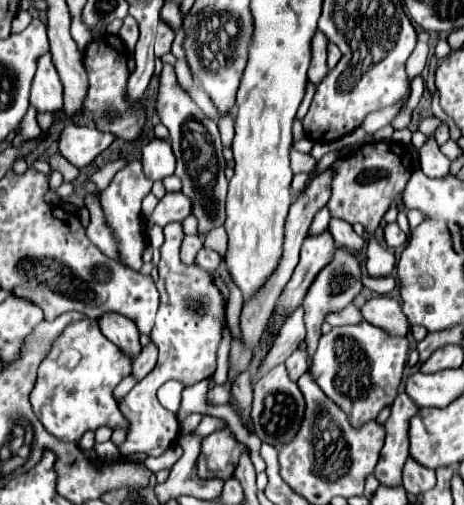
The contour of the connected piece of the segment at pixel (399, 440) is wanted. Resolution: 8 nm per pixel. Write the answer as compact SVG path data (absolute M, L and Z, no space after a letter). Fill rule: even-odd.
M400 390L394 404L390 418L386 420L386 444L380 452L380 460L376 464L374 476L384 486L400 486L402 484L402 468L408 458L408 422L414 412L420 408L414 408L410 404L410 398Z

